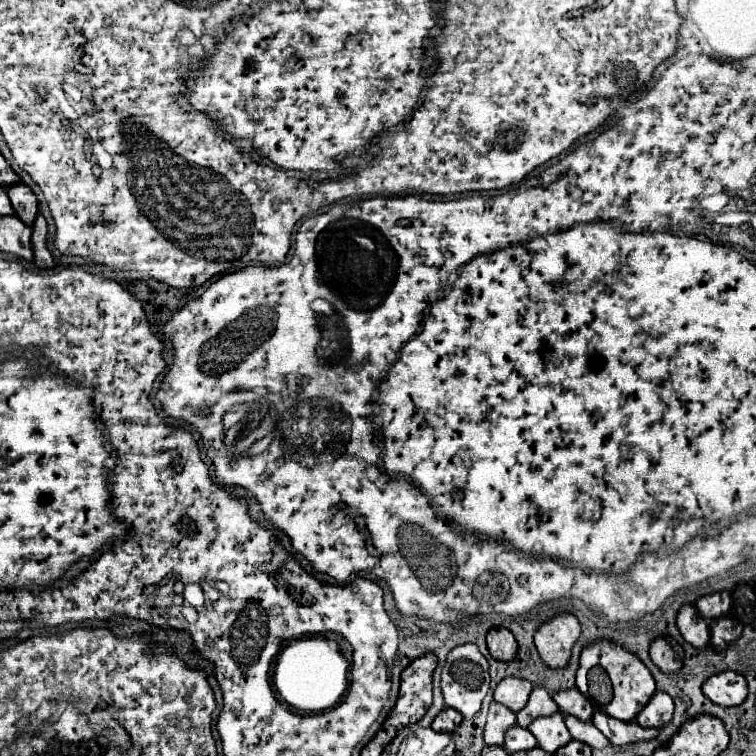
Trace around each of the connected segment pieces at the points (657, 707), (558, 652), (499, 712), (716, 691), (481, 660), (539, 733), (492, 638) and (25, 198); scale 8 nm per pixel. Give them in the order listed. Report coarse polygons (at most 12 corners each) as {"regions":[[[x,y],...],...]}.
{"regions":[[[656,691],[638,713],[642,727],[662,729],[672,721],[672,697]],[[570,613],[534,635],[542,663],[564,669],[580,623]],[[492,701],[486,745],[502,747],[506,731],[516,725],[508,707]],[[734,671],[716,673],[704,695],[722,707],[740,705],[746,679]],[[472,643],[448,653],[446,707],[474,717],[490,687],[488,661]],[[562,713],[540,717],[528,729],[538,747],[554,755],[572,737]],[[504,627],[490,629],[486,643],[496,661],[512,661],[518,643]],[[24,183],[12,185],[8,197],[24,225],[32,227],[38,199]]]}

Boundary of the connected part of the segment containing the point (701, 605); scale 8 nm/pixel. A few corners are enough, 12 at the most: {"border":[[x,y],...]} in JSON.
{"border":[[726,591],[700,597],[696,609],[706,619],[724,617],[730,611]]}

